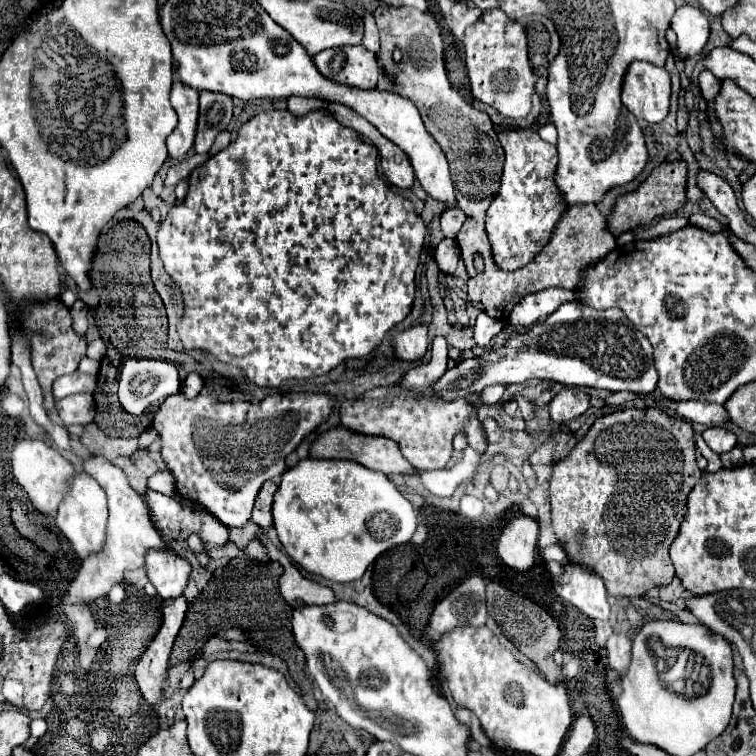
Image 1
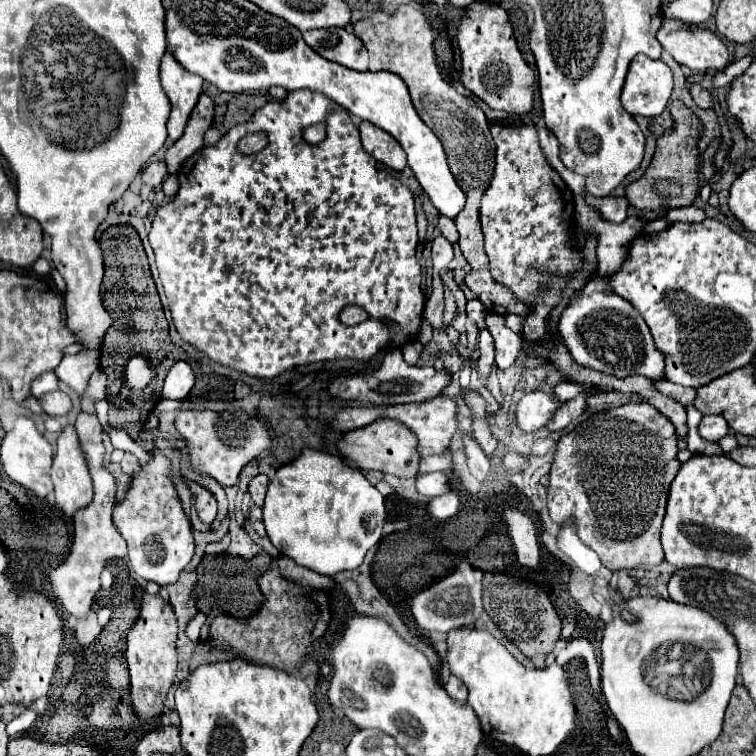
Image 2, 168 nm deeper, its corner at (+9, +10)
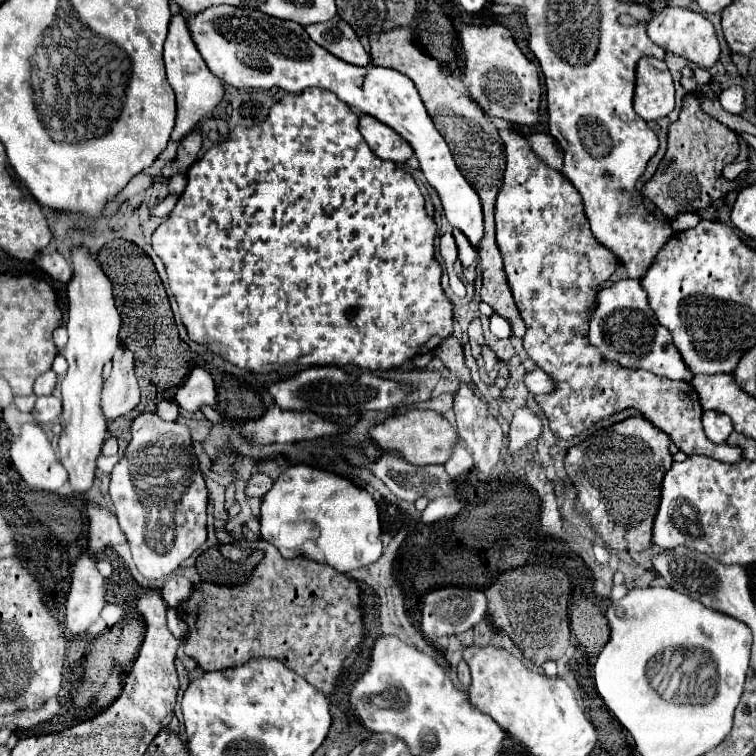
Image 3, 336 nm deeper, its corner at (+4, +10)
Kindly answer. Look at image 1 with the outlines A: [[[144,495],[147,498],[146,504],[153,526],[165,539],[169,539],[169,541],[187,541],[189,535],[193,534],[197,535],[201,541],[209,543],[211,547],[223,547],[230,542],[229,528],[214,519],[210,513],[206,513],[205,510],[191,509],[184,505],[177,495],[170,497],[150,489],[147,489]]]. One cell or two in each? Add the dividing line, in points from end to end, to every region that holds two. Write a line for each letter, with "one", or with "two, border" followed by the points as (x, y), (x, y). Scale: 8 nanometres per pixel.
A: one

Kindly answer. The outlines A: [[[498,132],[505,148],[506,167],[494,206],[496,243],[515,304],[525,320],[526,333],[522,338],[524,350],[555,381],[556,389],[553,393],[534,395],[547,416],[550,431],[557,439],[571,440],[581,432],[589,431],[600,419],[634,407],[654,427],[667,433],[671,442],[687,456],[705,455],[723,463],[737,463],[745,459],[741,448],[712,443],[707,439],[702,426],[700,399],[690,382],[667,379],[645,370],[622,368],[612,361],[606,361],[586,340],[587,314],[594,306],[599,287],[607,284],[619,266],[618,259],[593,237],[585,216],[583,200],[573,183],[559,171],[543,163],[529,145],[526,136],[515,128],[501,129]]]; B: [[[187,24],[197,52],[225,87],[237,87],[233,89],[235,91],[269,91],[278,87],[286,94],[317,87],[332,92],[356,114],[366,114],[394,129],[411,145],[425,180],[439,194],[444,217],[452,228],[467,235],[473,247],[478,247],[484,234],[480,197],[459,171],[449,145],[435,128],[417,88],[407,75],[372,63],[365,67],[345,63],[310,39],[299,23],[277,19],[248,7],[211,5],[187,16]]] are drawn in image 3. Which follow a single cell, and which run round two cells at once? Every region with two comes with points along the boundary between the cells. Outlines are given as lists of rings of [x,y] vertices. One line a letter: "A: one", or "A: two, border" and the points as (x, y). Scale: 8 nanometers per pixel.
A: one
B: one

